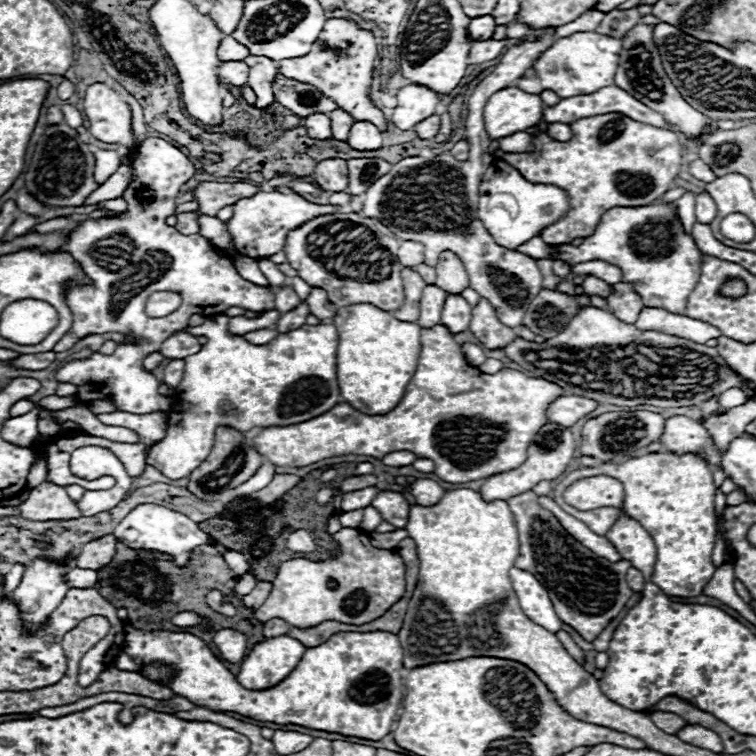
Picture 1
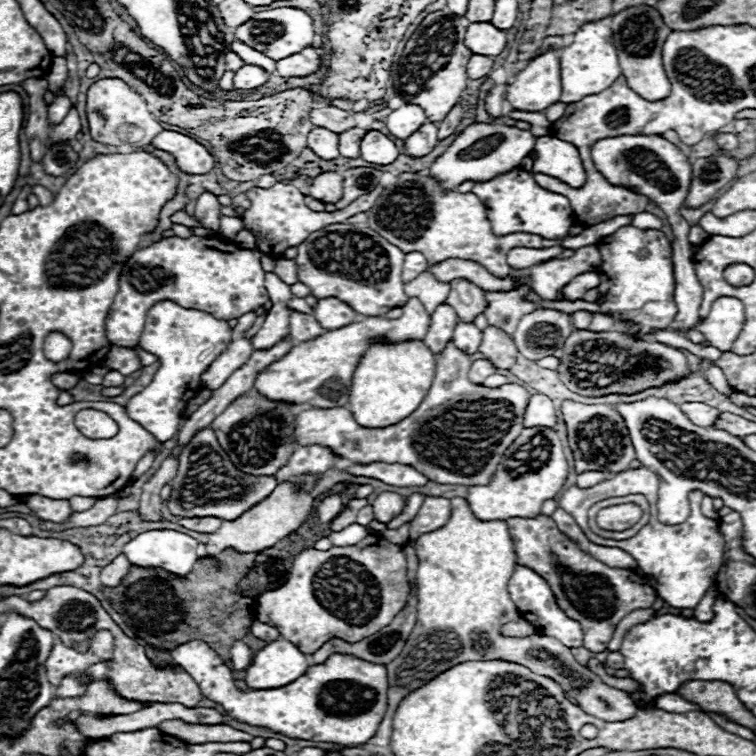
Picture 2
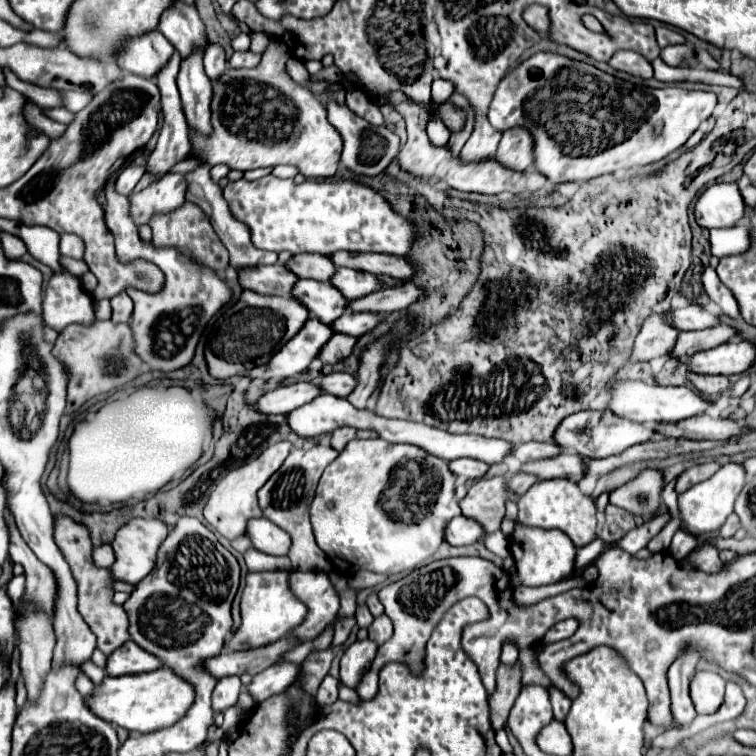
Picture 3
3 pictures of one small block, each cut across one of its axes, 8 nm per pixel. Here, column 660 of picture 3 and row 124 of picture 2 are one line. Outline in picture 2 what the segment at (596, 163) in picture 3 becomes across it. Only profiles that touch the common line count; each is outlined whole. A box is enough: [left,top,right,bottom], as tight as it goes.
[86,78,162,148]

